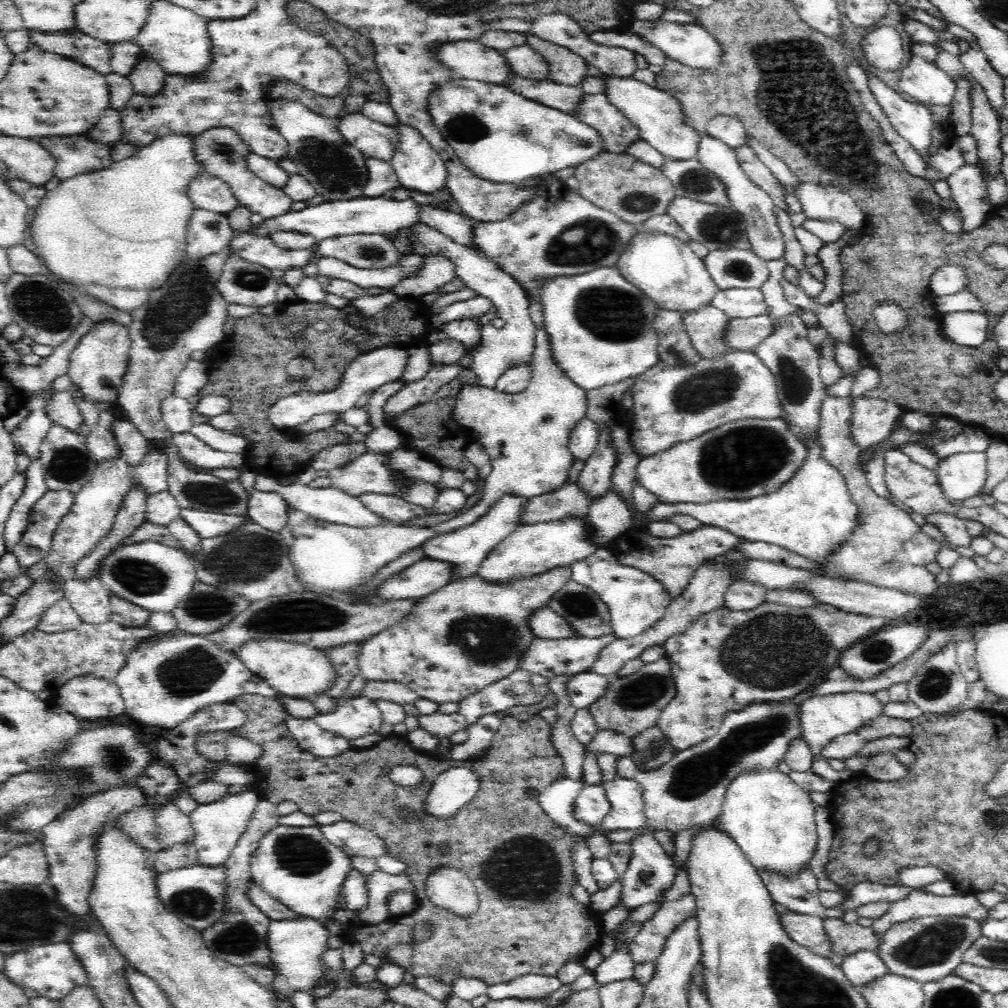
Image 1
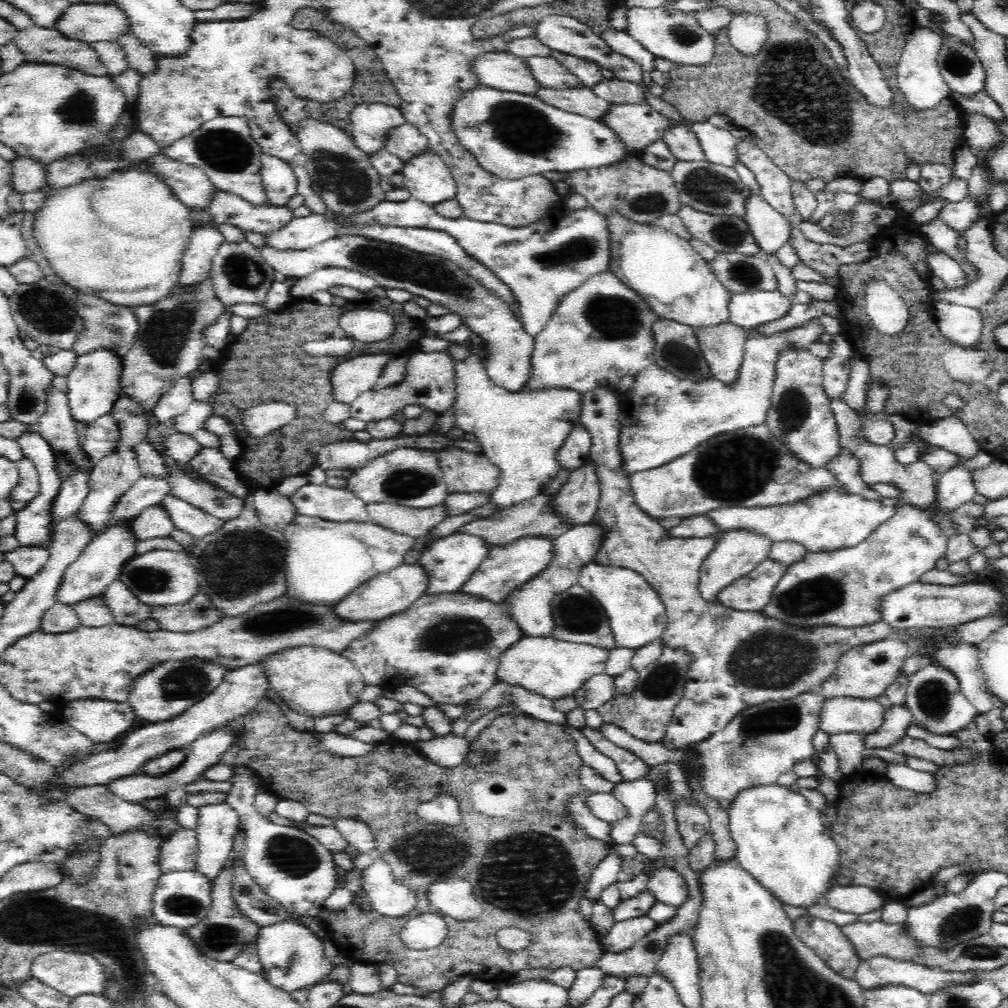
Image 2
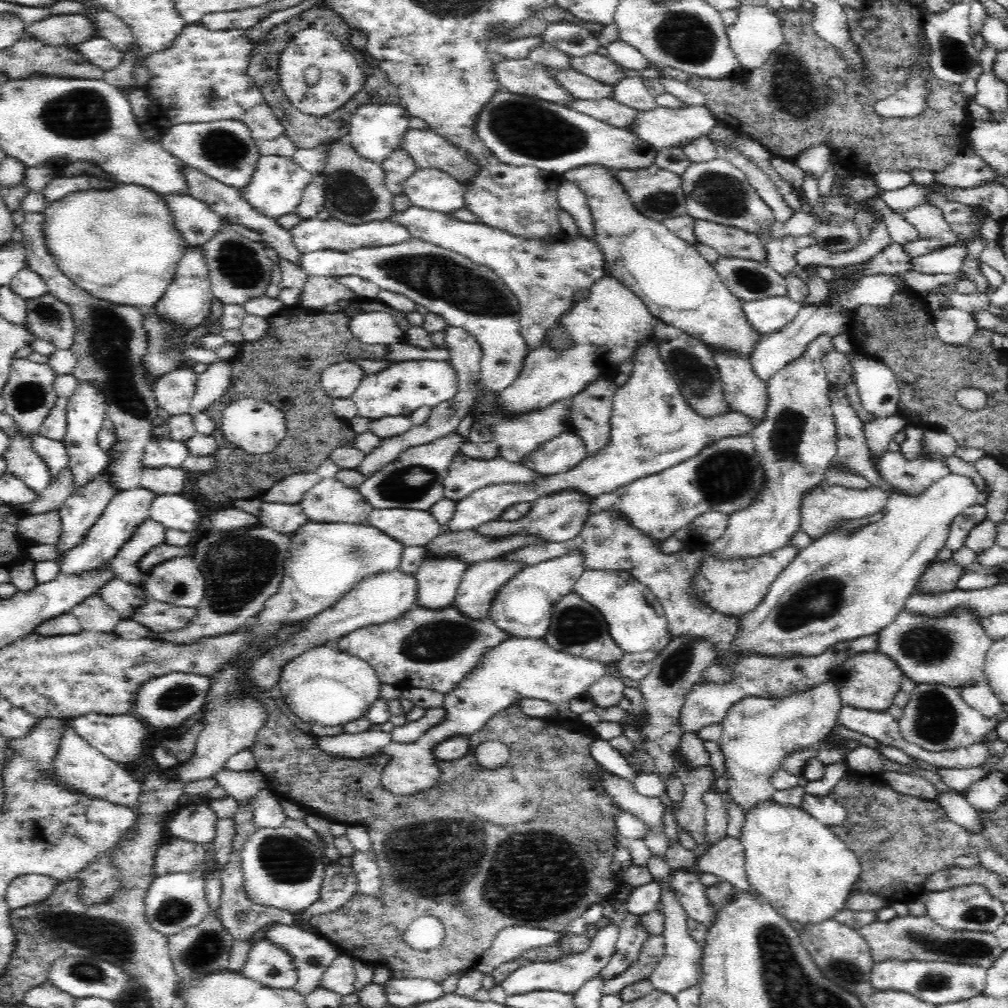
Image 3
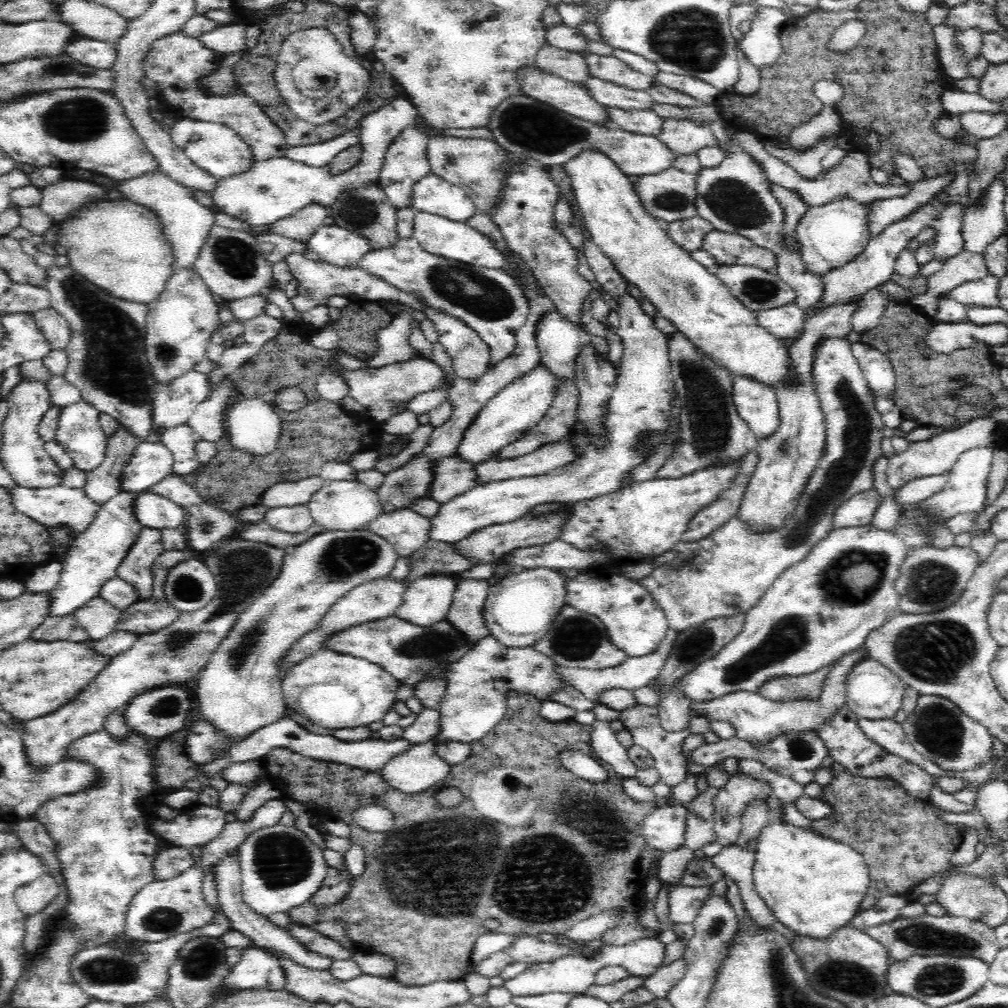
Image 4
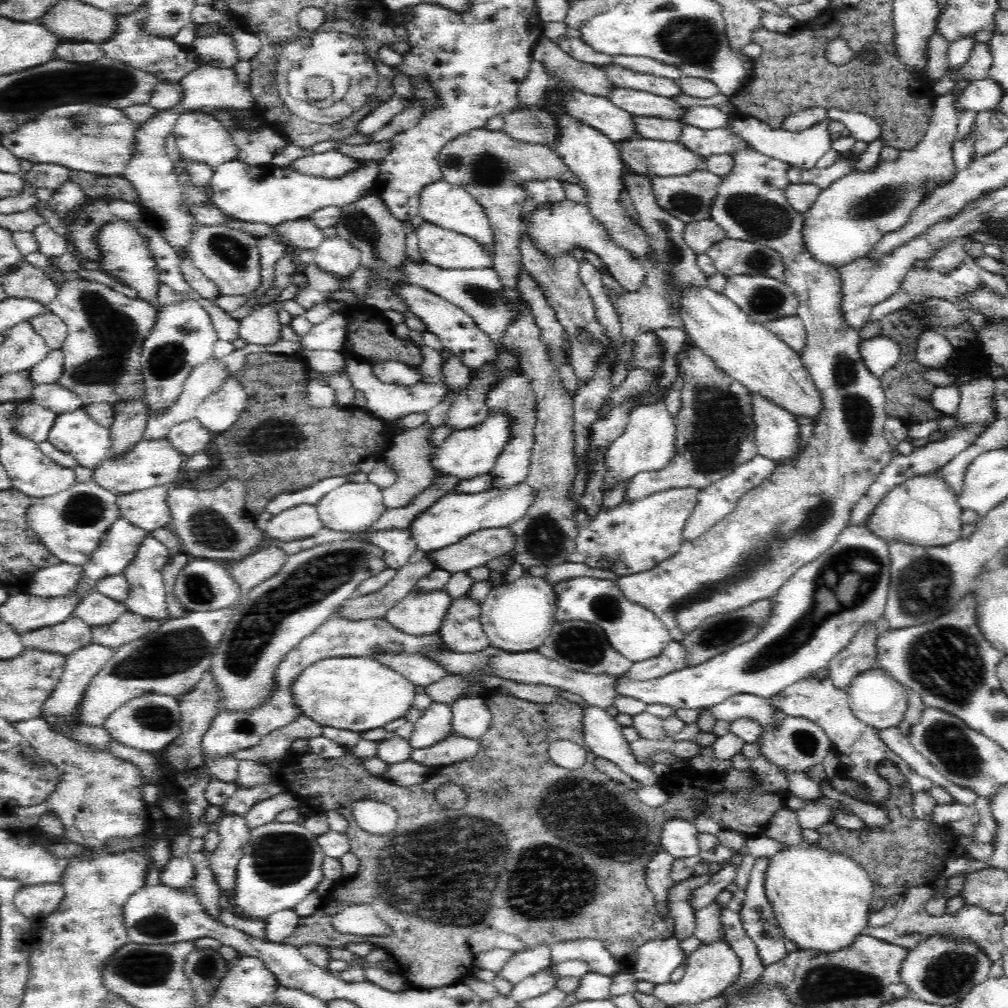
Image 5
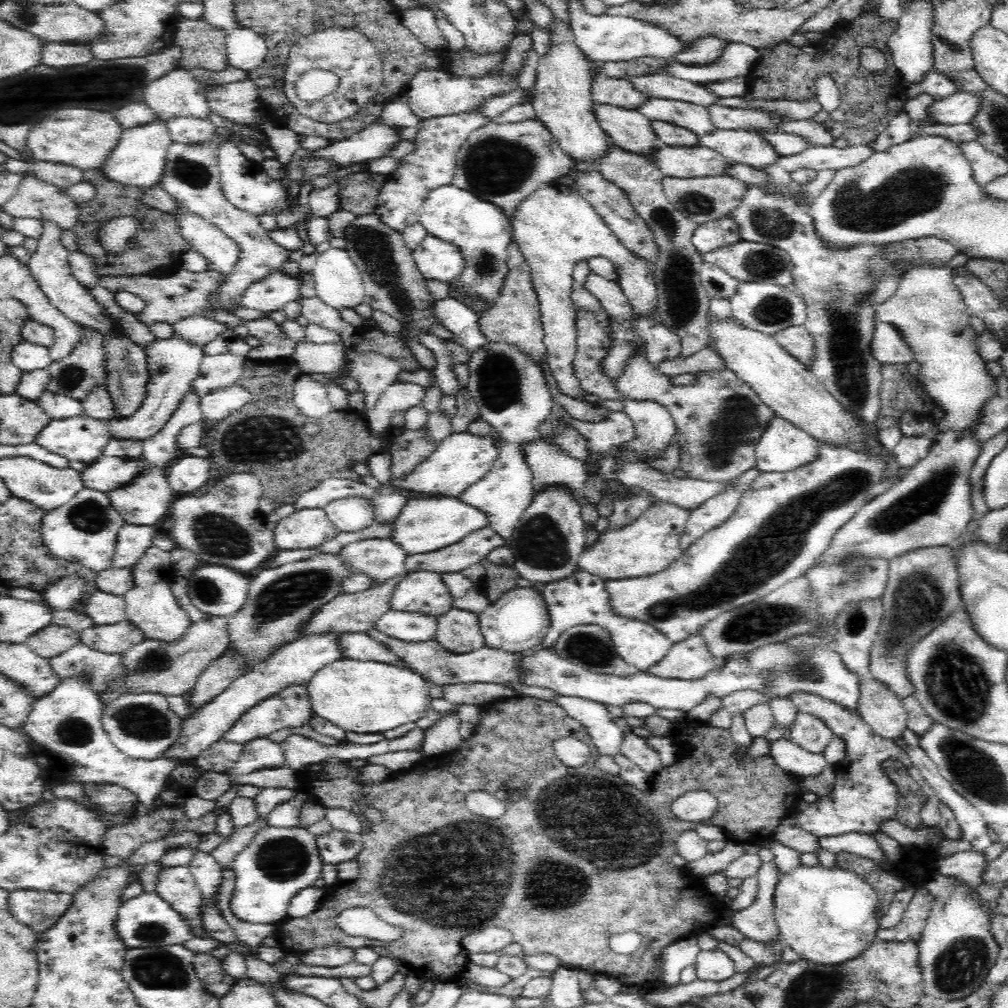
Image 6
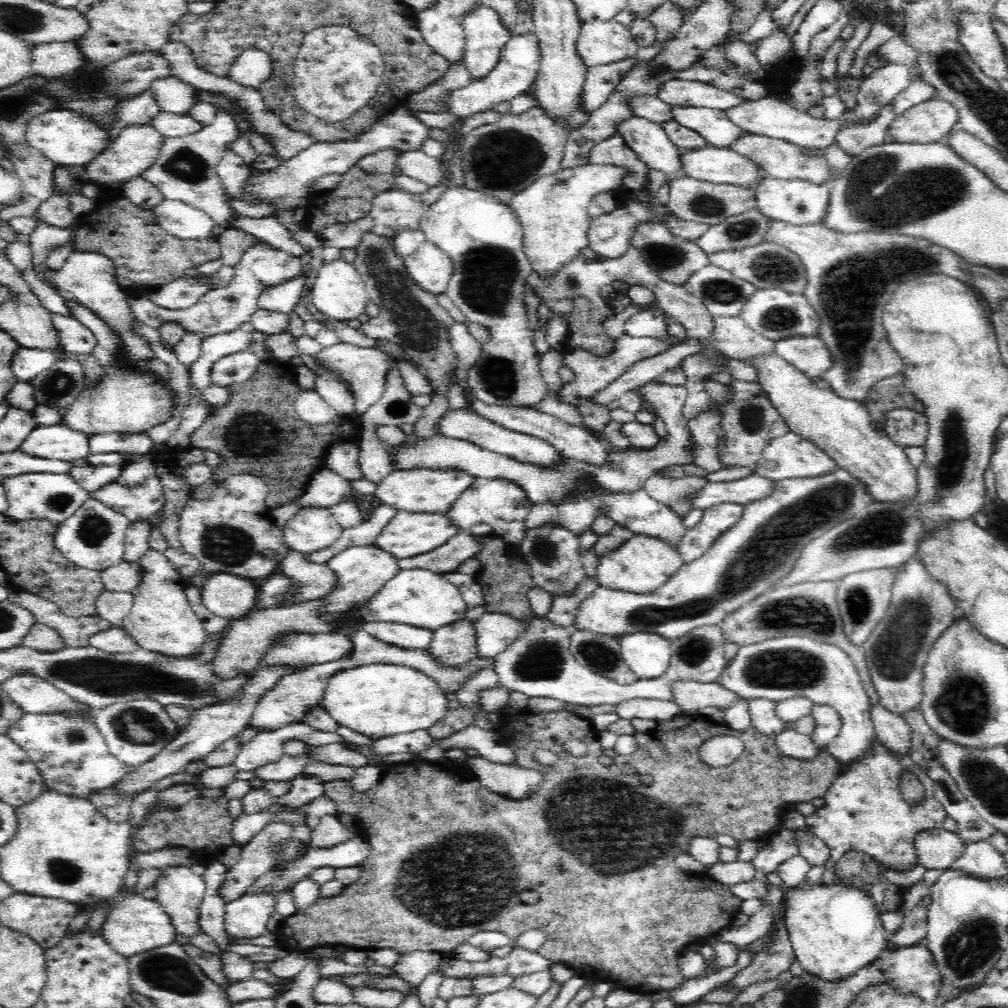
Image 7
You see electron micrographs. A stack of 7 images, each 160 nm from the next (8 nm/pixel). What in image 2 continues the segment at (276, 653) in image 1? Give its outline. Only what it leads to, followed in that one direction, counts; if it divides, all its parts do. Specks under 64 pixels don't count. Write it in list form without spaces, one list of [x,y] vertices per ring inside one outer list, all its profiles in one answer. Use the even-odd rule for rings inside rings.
[[[304,646],[284,650],[264,658],[260,663],[265,664],[271,694],[283,706],[314,720],[350,712],[360,703],[360,696],[369,685],[356,663],[341,653],[322,647]]]

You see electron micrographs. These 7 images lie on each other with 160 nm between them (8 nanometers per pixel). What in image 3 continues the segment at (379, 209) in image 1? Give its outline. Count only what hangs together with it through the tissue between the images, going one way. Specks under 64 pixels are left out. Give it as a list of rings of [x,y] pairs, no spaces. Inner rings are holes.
[[[416,206],[402,214],[393,210],[390,221],[405,227],[413,238],[486,266],[504,279],[520,301],[519,322],[528,353],[544,343],[546,330],[571,308],[574,294],[589,289],[603,277],[605,259],[602,251],[595,240],[586,240],[580,234],[574,238],[566,235],[556,242],[524,241],[483,223],[463,222],[450,214]]]

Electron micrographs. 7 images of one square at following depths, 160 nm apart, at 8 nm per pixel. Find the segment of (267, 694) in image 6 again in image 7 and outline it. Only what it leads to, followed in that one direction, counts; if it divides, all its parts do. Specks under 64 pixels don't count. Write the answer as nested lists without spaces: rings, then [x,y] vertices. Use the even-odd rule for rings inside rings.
[[[277,667],[276,669],[263,669],[262,671],[253,671],[251,684],[247,685],[245,694],[241,700],[233,699],[228,703],[221,703],[220,705],[209,707],[200,711],[191,712],[191,719],[187,728],[180,731],[177,738],[174,738],[166,747],[162,748],[158,755],[154,756],[150,762],[145,762],[142,766],[136,767],[126,771],[112,786],[111,790],[115,790],[117,796],[121,798],[129,798],[133,801],[134,796],[140,796],[142,792],[154,788],[160,780],[172,776],[172,774],[180,774],[186,770],[188,762],[198,759],[203,759],[206,755],[211,754],[216,749],[216,746],[230,740],[237,738],[238,734],[246,728],[250,723],[255,708],[258,704],[258,698],[263,698],[265,693],[276,686],[276,682],[286,676],[286,674],[294,674],[296,671],[284,669],[284,667]]]

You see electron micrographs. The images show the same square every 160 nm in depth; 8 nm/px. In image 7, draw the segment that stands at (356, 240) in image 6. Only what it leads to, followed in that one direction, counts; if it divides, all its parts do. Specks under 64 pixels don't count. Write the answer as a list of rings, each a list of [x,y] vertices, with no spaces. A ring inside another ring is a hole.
[[[369,233],[355,248],[356,271],[364,279],[369,299],[380,307],[378,316],[371,317],[361,329],[369,338],[399,346],[426,375],[433,388],[432,400],[424,408],[422,418],[414,424],[413,437],[429,437],[439,433],[438,419],[450,409],[448,392],[454,386],[455,370],[459,364],[458,355],[451,344],[455,318],[438,302],[436,296],[415,285],[406,273],[404,260],[394,255],[389,243],[390,238]]]

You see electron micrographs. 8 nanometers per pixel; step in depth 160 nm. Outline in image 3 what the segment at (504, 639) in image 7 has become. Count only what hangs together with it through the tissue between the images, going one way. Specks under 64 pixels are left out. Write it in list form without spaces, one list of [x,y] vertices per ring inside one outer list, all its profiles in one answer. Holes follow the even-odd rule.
[[[568,554],[536,565],[527,566],[510,577],[498,589],[490,605],[489,619],[511,638],[542,638],[551,625],[553,608],[570,594],[582,571],[581,554]]]

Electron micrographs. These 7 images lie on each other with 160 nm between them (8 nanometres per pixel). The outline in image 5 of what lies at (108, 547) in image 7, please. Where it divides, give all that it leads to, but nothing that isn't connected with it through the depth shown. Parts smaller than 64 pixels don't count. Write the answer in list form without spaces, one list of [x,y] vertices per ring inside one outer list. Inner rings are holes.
[[[94,481],[78,482],[72,488],[44,498],[31,498],[34,506],[30,508],[26,520],[31,531],[38,535],[42,544],[62,562],[84,566],[88,564],[102,544],[102,538],[110,526],[121,517],[113,492],[98,486]]]

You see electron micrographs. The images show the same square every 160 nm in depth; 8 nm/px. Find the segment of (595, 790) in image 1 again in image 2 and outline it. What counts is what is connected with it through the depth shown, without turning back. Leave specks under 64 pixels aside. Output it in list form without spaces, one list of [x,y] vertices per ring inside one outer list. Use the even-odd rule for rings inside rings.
[[[591,792],[586,798],[586,806],[598,819],[610,824],[622,823],[635,814],[624,803],[617,800],[613,793]]]

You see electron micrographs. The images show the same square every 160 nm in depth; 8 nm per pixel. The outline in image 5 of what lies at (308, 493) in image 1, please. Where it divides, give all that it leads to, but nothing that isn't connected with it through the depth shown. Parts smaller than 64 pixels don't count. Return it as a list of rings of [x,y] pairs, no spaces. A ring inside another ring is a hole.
[[[368,481],[365,483],[350,482],[326,494],[316,503],[320,518],[324,526],[338,532],[364,532],[371,524],[378,520],[387,509],[383,503],[383,488]]]

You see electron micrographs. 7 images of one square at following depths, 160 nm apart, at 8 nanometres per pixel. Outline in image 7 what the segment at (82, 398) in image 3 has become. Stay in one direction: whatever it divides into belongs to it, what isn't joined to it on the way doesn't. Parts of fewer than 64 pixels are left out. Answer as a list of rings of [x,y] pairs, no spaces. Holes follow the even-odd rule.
[[[61,423],[40,426],[30,431],[18,449],[29,456],[74,462],[89,455],[88,437],[88,434],[74,432]]]

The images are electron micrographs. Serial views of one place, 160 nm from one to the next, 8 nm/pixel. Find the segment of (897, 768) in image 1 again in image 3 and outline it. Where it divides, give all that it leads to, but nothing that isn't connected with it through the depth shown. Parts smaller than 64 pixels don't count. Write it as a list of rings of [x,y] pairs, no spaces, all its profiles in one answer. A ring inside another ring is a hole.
[[[940,791],[940,805],[944,806],[944,811],[950,821],[955,822],[966,830],[980,834],[984,830],[980,814],[968,803],[963,792],[942,792]]]

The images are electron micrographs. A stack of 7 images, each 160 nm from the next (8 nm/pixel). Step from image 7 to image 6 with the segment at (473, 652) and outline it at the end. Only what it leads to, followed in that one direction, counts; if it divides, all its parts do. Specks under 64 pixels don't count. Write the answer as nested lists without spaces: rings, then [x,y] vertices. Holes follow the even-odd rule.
[[[464,609],[450,610],[437,620],[435,641],[454,654],[474,652],[485,647],[478,613]]]

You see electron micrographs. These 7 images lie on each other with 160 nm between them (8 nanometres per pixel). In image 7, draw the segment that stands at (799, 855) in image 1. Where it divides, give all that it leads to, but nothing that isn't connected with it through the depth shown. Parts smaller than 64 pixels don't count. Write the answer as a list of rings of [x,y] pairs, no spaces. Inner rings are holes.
[[[802,884],[784,892],[786,894],[786,928],[790,931],[790,940],[800,966],[805,972],[828,982],[844,982],[858,970],[874,964],[886,950],[888,935],[883,927],[880,913],[872,899],[857,888],[846,886],[828,886],[820,884],[814,888],[805,888]]]

